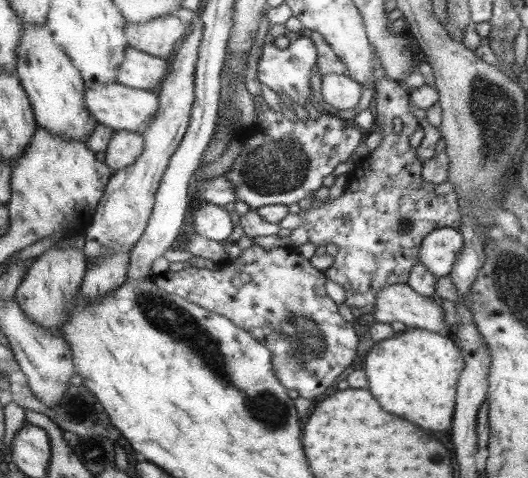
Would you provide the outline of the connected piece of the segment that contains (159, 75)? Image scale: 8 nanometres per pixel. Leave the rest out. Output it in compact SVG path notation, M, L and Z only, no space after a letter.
M128 47L116 82L129 88L157 92L167 77L170 61L150 56L137 48Z

